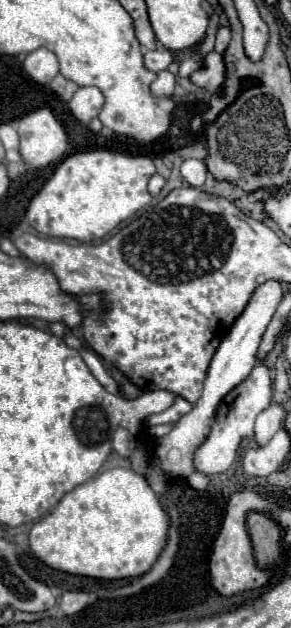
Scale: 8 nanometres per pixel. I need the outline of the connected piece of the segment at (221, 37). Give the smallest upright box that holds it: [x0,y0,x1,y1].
[214,27,230,55]

